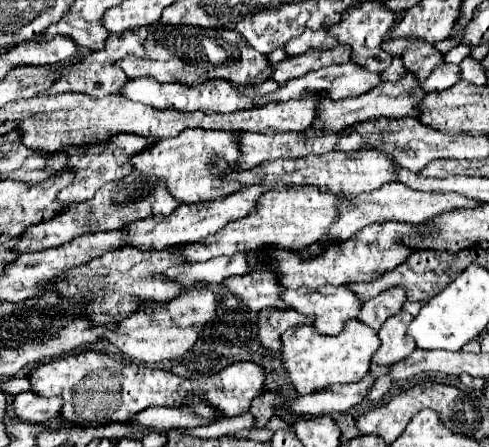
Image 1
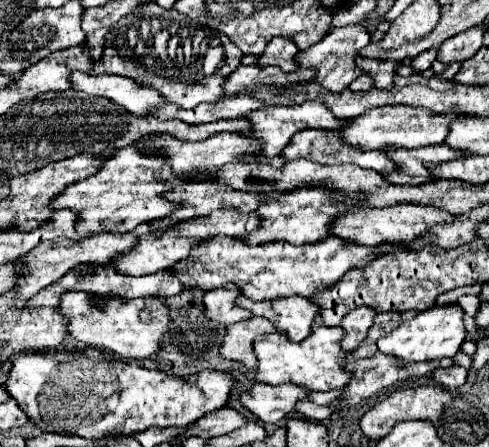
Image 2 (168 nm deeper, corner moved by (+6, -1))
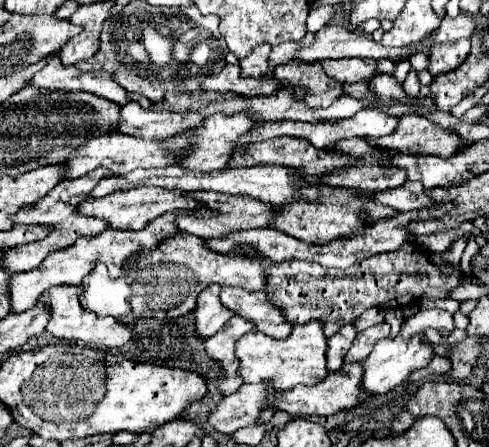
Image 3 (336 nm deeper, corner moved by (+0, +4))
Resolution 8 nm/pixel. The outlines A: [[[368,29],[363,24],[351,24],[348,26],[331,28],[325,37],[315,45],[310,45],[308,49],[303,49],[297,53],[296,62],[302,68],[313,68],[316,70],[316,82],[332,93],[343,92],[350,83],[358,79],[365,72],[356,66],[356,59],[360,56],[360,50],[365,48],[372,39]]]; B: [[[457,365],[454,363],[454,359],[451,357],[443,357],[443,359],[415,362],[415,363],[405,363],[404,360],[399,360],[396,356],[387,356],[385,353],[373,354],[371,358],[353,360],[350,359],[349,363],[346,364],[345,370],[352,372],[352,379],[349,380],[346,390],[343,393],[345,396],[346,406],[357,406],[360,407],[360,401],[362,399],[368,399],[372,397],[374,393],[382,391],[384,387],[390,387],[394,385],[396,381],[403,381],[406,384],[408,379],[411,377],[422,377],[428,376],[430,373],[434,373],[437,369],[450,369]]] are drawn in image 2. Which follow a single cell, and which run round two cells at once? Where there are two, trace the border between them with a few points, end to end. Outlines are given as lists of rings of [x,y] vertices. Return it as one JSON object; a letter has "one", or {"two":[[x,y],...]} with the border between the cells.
{"A":"one","B":"one"}

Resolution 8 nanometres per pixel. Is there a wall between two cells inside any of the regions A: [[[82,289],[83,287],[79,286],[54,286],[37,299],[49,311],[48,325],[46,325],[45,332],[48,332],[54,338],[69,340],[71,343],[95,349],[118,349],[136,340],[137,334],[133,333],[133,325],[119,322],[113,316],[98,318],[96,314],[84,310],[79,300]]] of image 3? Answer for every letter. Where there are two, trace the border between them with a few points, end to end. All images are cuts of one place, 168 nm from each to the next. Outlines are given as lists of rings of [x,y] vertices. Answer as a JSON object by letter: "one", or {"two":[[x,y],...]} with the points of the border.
{"A":"one"}

